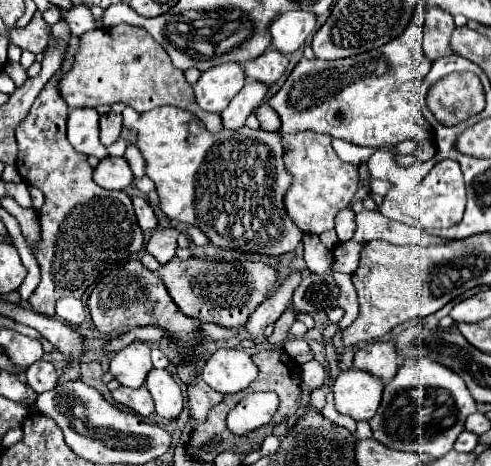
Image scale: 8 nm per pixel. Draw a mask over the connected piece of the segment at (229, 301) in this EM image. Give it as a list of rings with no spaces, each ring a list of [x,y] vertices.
[[[172,258],[168,264],[161,265],[156,270],[156,274],[166,284],[170,298],[174,300],[174,304],[178,306],[182,314],[200,322],[226,322],[226,328],[242,326],[248,320],[248,316],[256,310],[256,306],[266,300],[266,296],[272,292],[274,282],[276,282],[276,270],[262,262],[226,264],[226,262],[208,262],[208,260],[198,260],[198,258],[188,258],[188,260]]]

